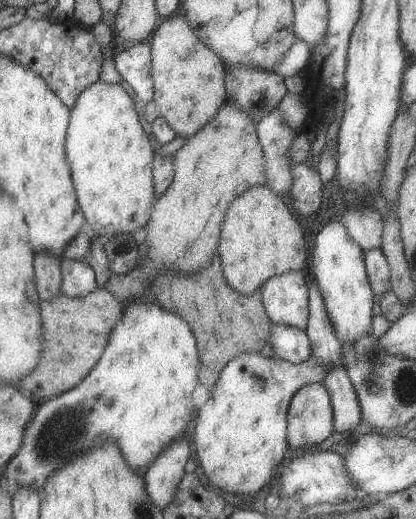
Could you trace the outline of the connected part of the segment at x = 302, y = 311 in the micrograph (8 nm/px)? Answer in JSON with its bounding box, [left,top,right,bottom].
[260,271,309,330]

